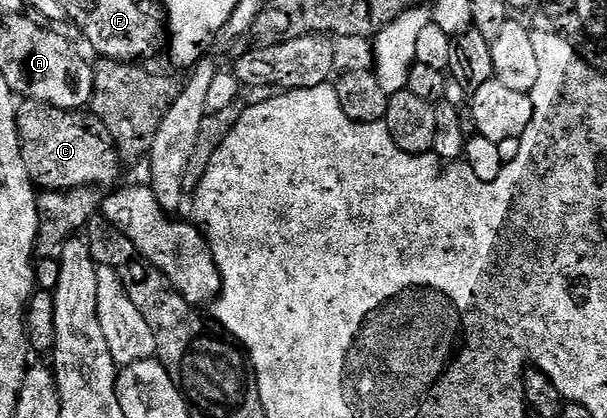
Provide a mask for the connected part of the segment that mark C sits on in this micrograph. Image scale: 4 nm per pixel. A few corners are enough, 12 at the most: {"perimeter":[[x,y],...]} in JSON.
{"perimeter":[[37,100],[16,109],[37,189],[99,186],[122,169],[99,116]]}

